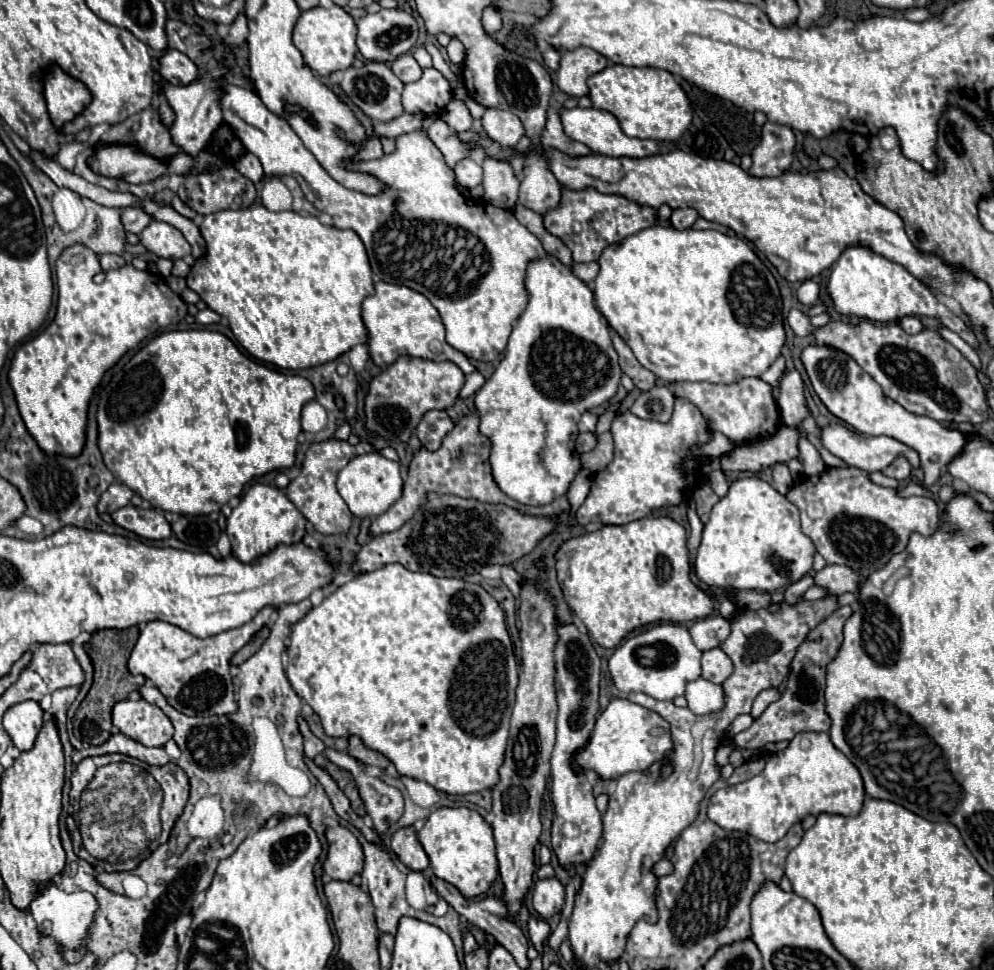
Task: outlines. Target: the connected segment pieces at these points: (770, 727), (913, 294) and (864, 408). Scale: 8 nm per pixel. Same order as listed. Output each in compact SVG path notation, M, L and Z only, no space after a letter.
M840 606L818 628L814 628L814 632L810 632L808 640L798 648L796 658L792 660L788 686L782 692L782 698L778 702L772 702L746 732L740 732L734 736L734 742L740 750L762 748L764 744L778 742L778 740L792 740L794 734L798 732L828 732L830 730L830 718L824 712L826 668L836 658L842 646L842 628L846 620L850 618L850 614L852 614L850 606Z
M850 246L842 252L842 256L832 266L828 292L834 300L834 308L840 314L868 318L874 322L896 322L902 316L930 316L938 318L946 328L954 330L970 346L978 346L974 330L942 302L938 302L938 298L916 276L912 276L904 266L876 254L868 246Z
M810 344L802 350L800 358L808 372L814 392L836 418L844 420L856 432L866 434L866 436L882 436L882 434L892 436L892 438L900 440L902 444L914 448L920 454L926 488L930 488L938 480L938 476L942 474L946 464L962 450L962 444L966 440L962 436L962 432L950 430L928 416L912 414L906 408L902 408L898 402L890 400L882 392L880 384L866 370L862 370L856 364L856 360L850 358L846 352L836 350L832 346Z

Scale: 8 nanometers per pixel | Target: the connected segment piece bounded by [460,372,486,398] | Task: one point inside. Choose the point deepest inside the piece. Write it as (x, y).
(475, 380)

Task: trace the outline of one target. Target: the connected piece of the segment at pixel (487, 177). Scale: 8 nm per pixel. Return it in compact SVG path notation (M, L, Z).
M486 158L484 164L484 200L498 206L512 210L518 200L518 188L520 182L514 176L514 170L508 162L498 162L492 158Z

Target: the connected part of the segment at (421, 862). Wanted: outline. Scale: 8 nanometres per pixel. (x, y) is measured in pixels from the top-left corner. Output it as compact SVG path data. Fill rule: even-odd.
M414 828L396 830L392 834L392 840L390 840L390 850L410 870L422 872L422 870L426 870L430 866L430 860L426 856L422 844L418 844Z

